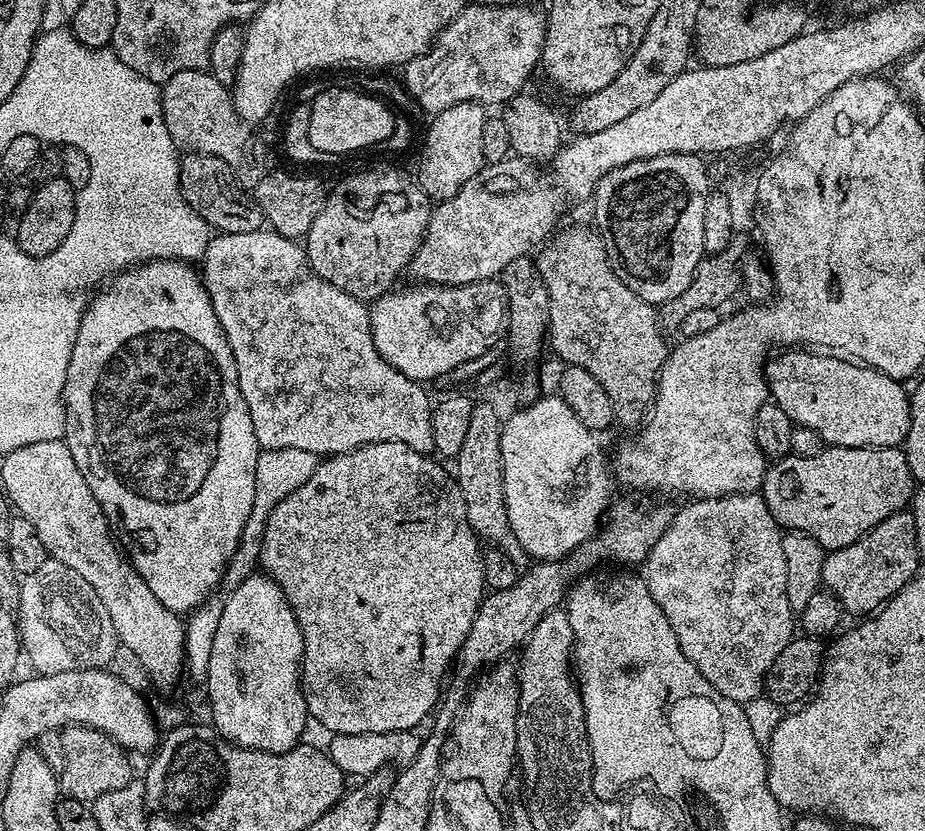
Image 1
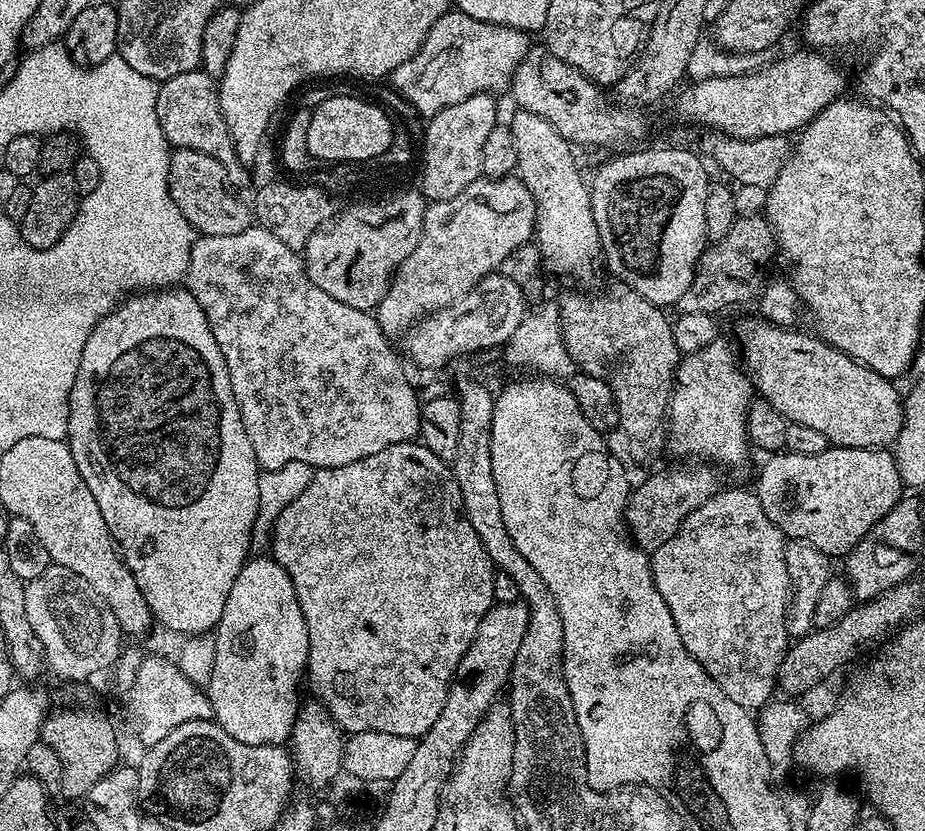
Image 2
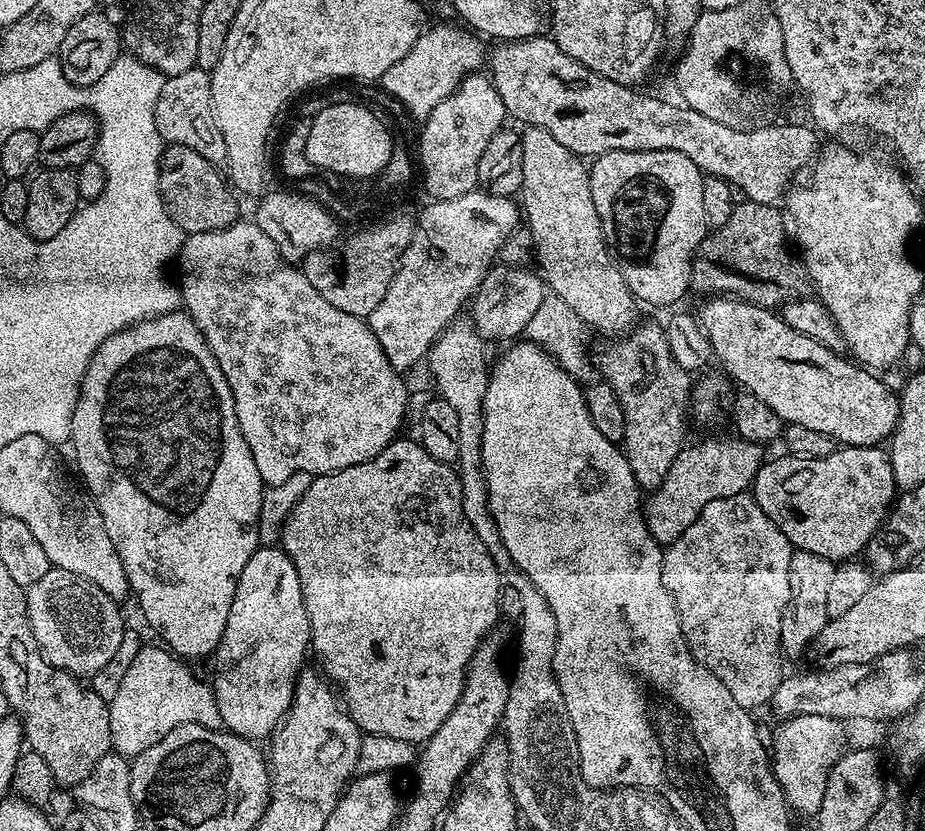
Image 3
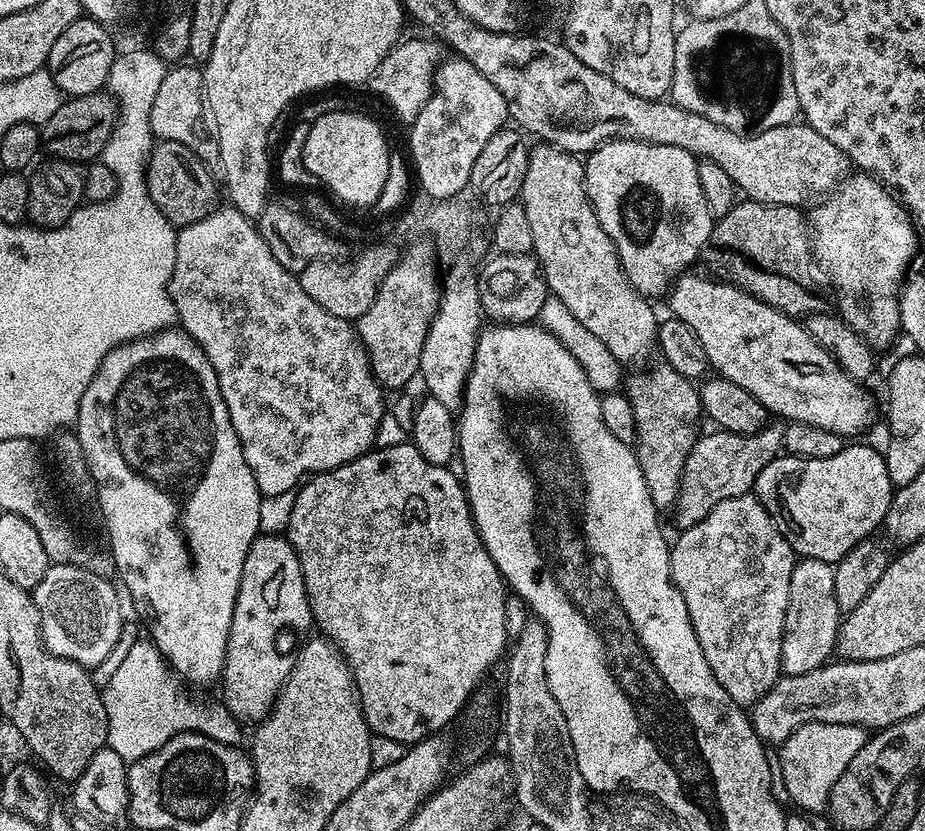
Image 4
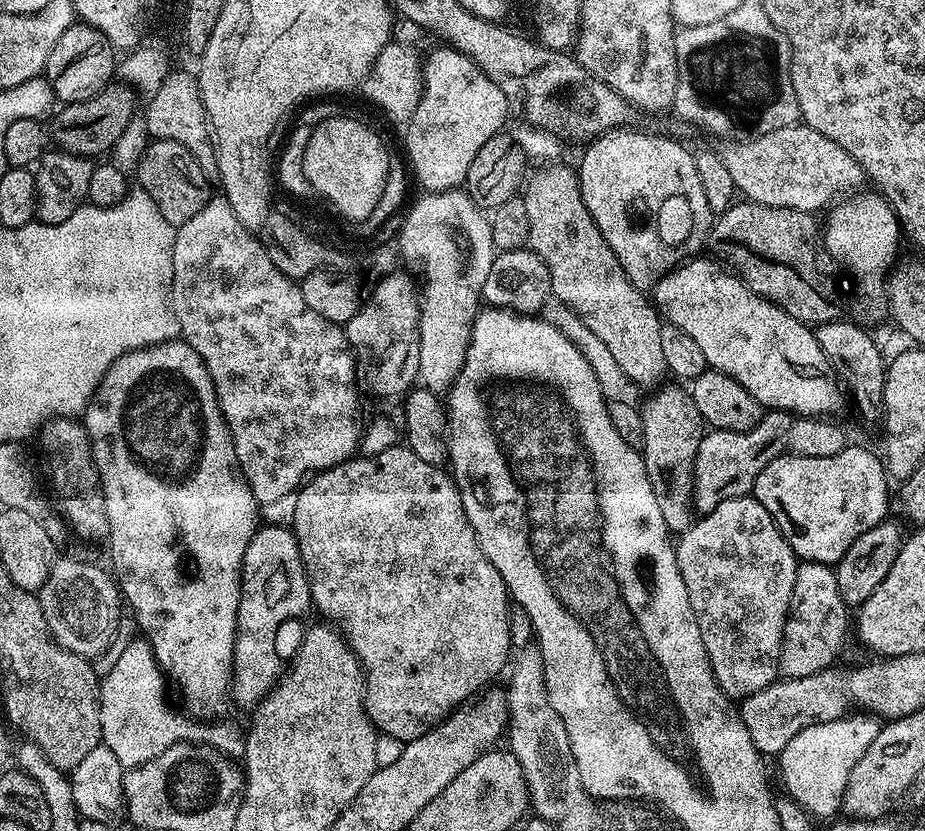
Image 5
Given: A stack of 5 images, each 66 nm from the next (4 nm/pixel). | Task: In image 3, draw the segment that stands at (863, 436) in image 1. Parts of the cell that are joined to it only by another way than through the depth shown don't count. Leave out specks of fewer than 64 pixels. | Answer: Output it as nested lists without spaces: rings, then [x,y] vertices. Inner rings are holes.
[[[723,294],[705,300],[708,301],[698,311],[698,319],[701,328],[708,333],[713,357],[717,361],[720,359],[721,366],[725,368],[723,371],[729,377],[732,375],[743,391],[754,394],[754,398],[762,398],[762,402],[766,402],[766,406],[770,406],[770,410],[774,410],[785,424],[797,424],[818,430],[821,434],[830,434],[837,445],[849,448],[880,446],[891,437],[898,422],[900,402],[897,393],[891,392],[876,377],[879,375],[875,371],[853,362],[847,355],[832,352],[814,342],[814,338],[806,338],[806,334],[798,334],[798,330],[790,330],[790,326],[786,326],[773,309],[759,308],[757,304]]]

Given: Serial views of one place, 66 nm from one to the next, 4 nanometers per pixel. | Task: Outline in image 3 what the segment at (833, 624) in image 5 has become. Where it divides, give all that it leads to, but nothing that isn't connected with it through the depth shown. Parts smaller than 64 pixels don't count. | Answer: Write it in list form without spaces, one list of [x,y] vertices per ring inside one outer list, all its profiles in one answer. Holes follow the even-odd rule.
[[[799,550],[793,551],[790,558],[790,598],[782,614],[782,634],[780,650],[785,657],[800,656],[815,645],[818,634],[829,622],[826,610],[826,594],[830,587],[830,577],[834,575],[836,564],[818,554]]]

